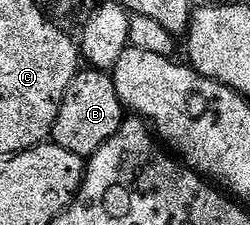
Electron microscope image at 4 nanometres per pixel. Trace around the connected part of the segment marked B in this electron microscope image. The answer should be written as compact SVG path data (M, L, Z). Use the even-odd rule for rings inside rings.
M84 67L76 74L62 99L51 140L58 147L87 159L93 157L119 131L125 119L126 110L118 99L118 91L114 91L111 76L99 69Z

